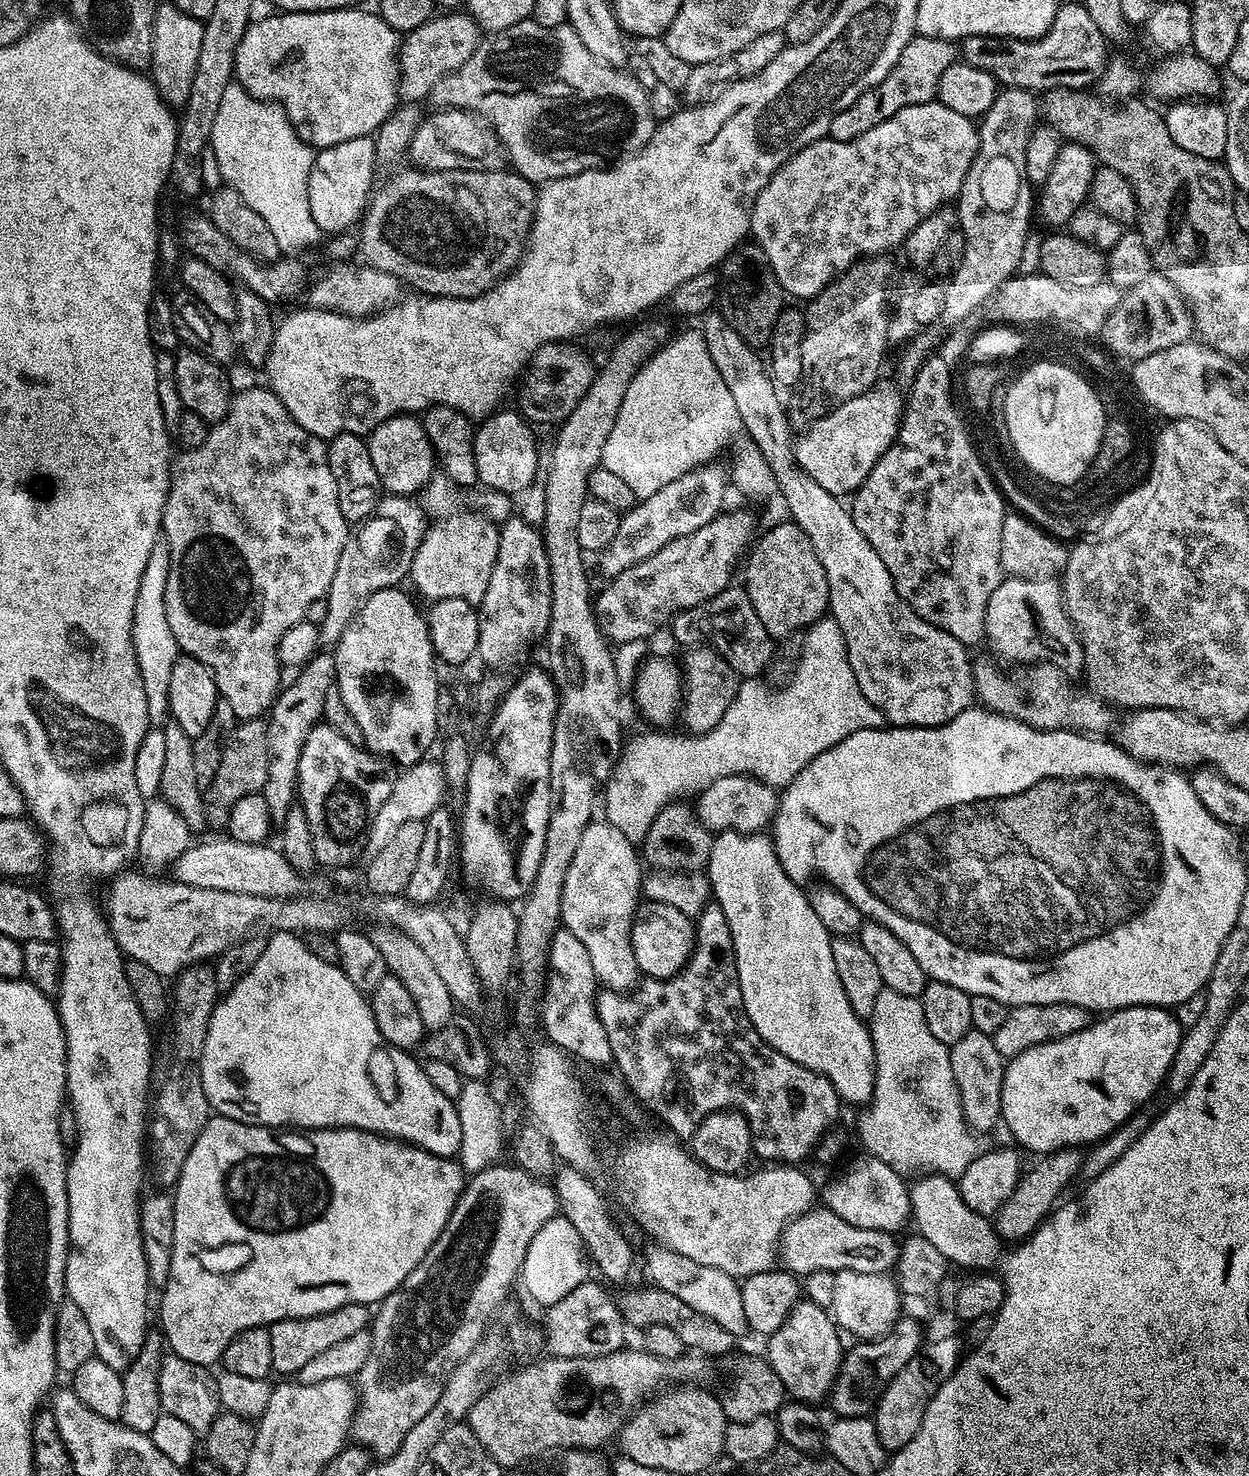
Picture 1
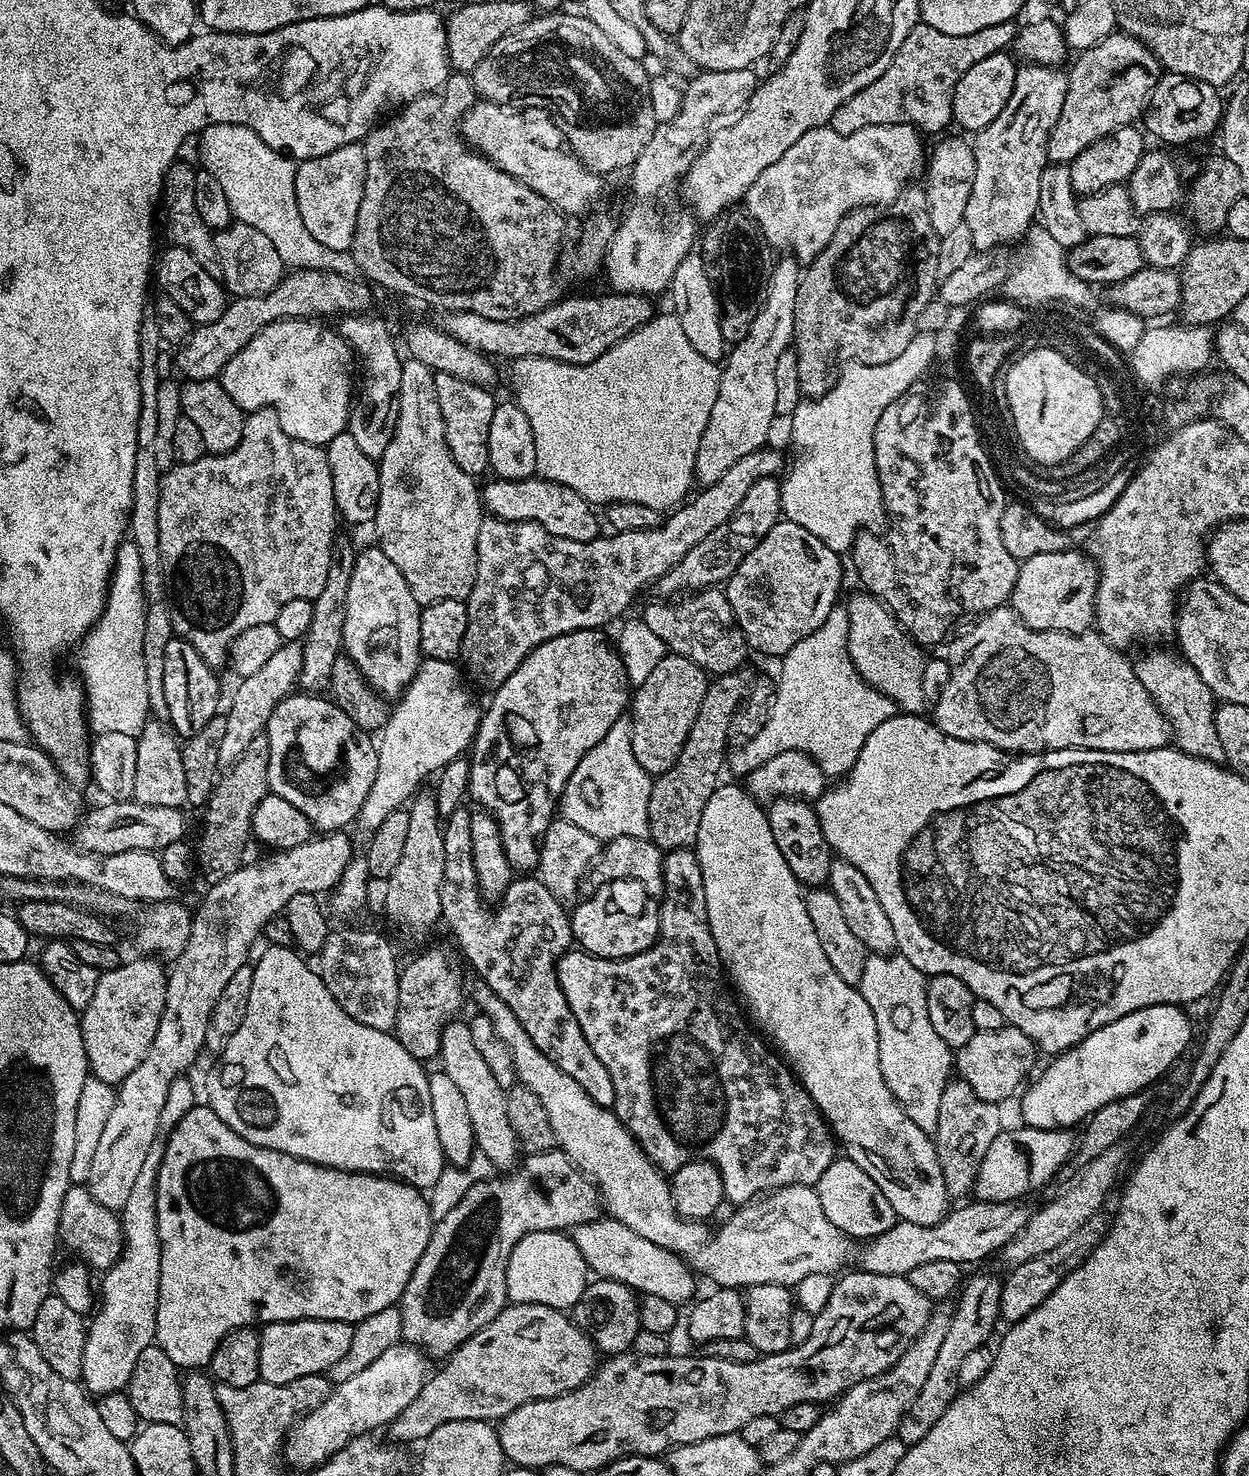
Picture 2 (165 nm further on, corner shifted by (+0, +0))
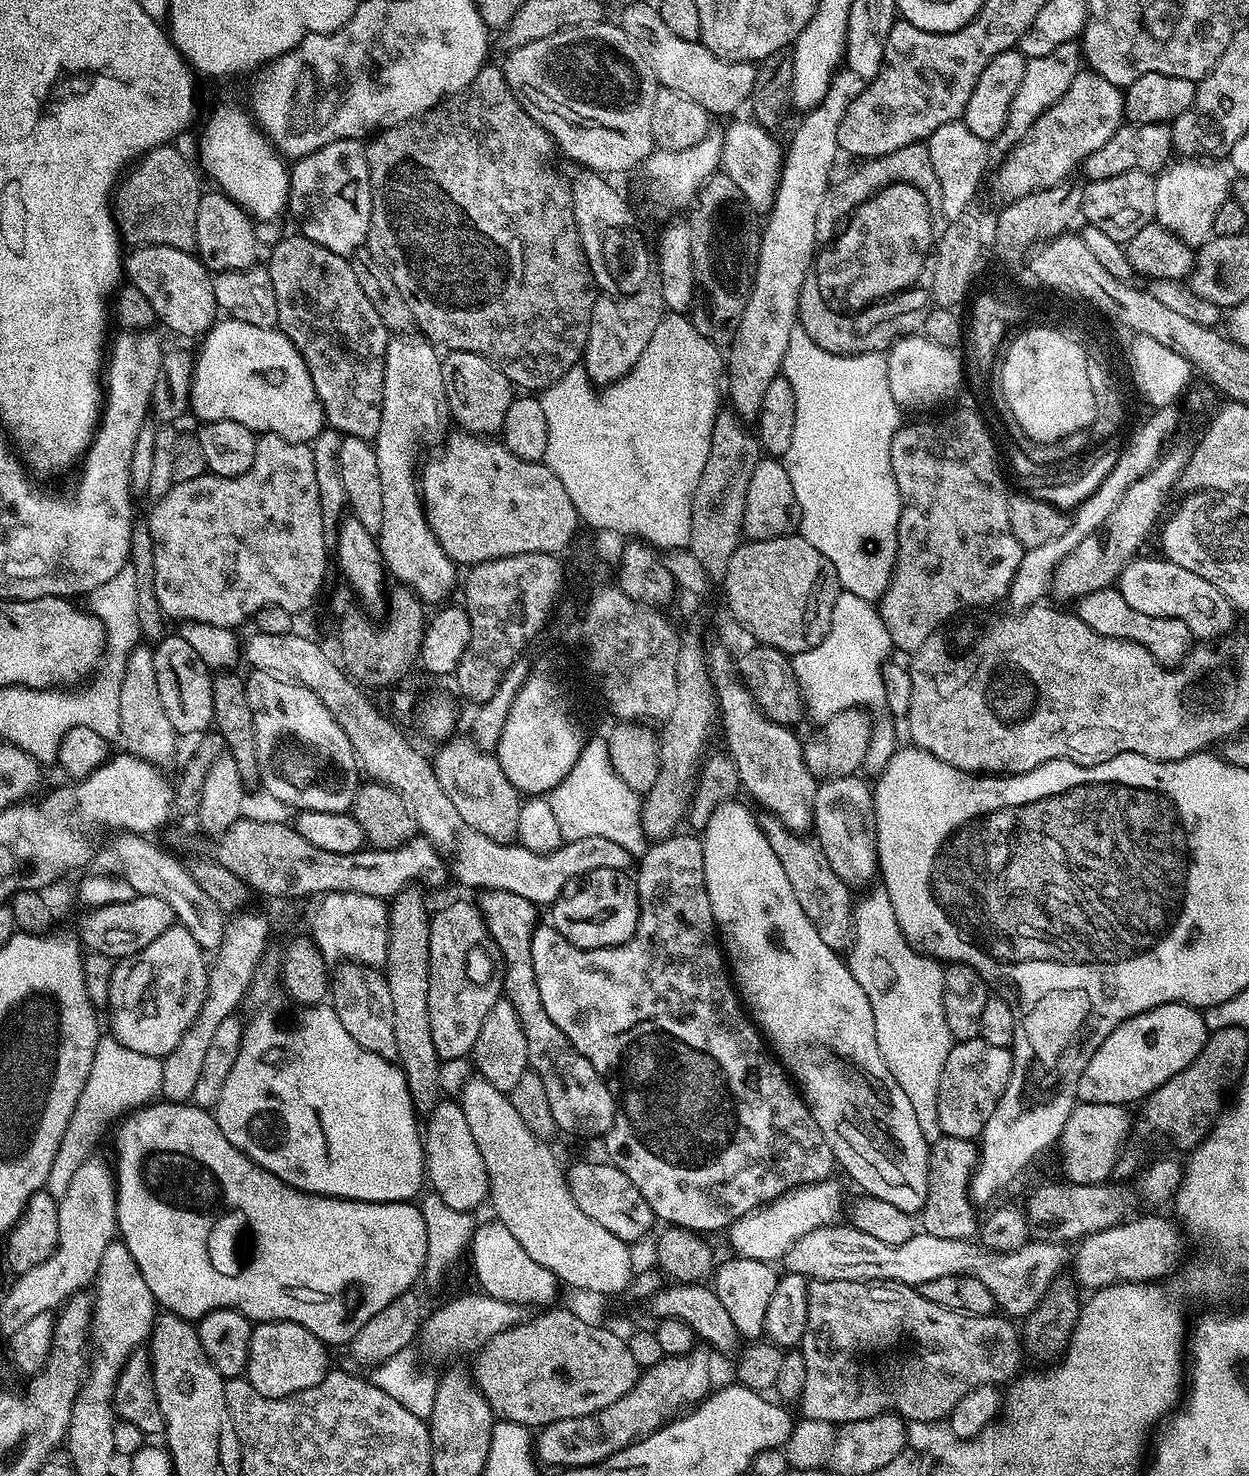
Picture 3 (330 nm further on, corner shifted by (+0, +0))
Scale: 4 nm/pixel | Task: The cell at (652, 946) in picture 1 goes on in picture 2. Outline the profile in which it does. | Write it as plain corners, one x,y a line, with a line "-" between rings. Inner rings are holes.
612,880
599,885
593,896
588,896
570,912
573,941
591,956
607,960
621,960
645,952
660,935
660,906
657,897
633,880

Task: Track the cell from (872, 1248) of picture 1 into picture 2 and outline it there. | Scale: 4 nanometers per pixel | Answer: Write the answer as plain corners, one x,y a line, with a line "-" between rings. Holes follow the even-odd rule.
985,1200
971,1203
965,1208
953,1207
947,1216
930,1226
900,1220
892,1229
863,1245
859,1267
874,1274
907,1276
914,1266
922,1266
922,1262
954,1262
961,1266
976,1264
991,1252
1003,1249
1028,1224
1030,1208
1027,1208
1027,1203
991,1204

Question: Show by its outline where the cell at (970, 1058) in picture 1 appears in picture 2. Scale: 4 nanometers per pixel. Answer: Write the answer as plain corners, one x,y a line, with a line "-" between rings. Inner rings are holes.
959,1078
949,1079
942,1094
942,1106
938,1106
938,1126
934,1133
938,1162
942,1166
942,1178
946,1182
949,1197
964,1196
976,1187
976,1171
990,1150
990,1142
998,1138
1002,1130
1000,1124
1001,1109
988,1104
967,1082

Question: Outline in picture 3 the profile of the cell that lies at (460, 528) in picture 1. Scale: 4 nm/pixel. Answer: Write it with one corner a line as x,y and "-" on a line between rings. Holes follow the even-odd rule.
393,335
384,359
382,422
374,441
378,479
382,482
382,530
378,539
385,569
391,575
393,572
400,579
397,581
416,593
421,601
429,602
442,599
458,584
458,565
442,546
438,546
438,538
434,538
424,517
424,502
418,487
420,447
423,444
439,445
447,437
450,413
440,365
441,353
423,335
410,335

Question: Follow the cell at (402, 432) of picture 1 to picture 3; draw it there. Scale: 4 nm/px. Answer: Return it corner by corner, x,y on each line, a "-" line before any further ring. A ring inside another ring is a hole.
293,234
271,245
266,261
270,282
274,282
274,298
278,302
280,331
294,342
310,370
314,390
324,407
327,427
336,429
344,436
357,436
369,442
375,441
378,426
382,422
382,386
384,385
384,359
390,339
390,331
378,318
377,311
362,292
354,276
354,270
345,257
334,254
310,238

